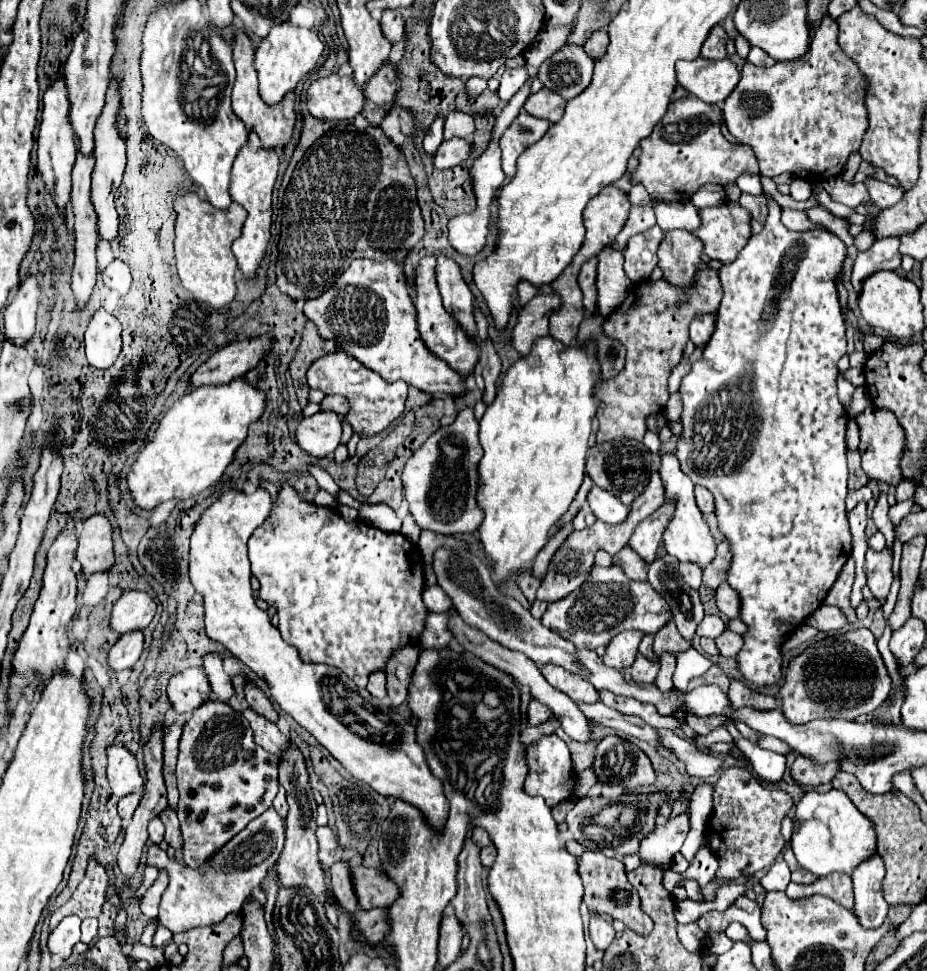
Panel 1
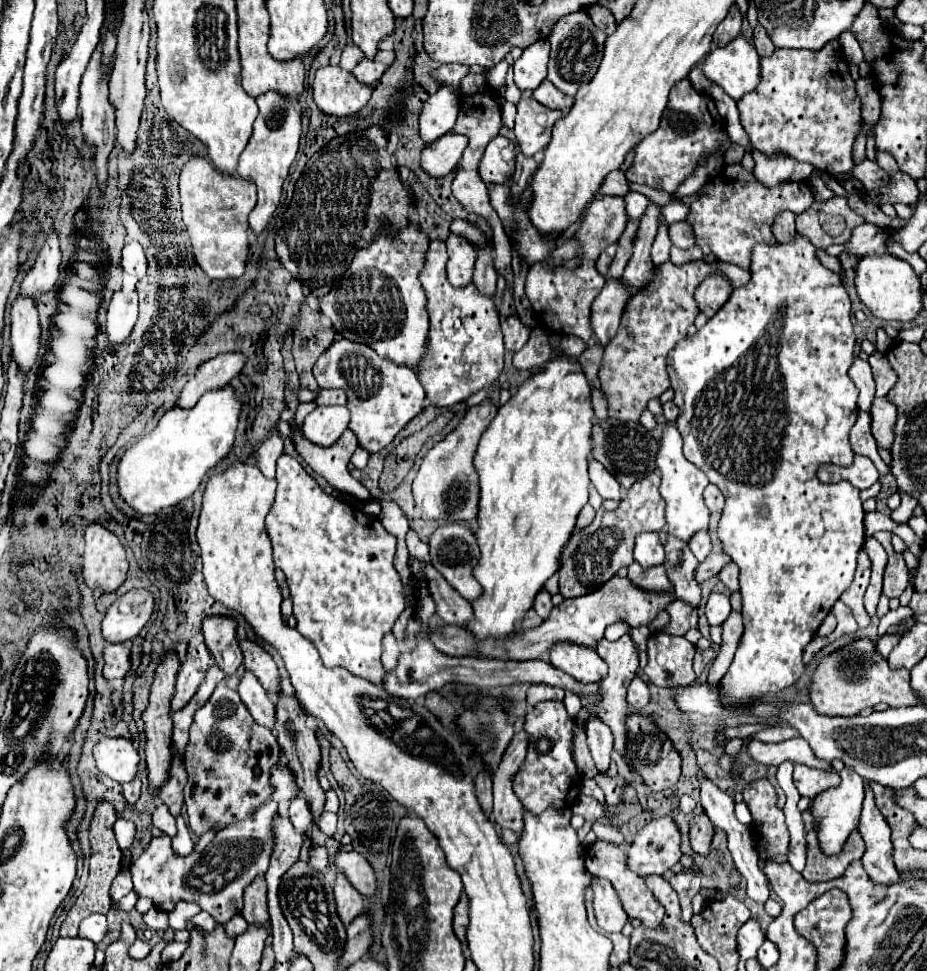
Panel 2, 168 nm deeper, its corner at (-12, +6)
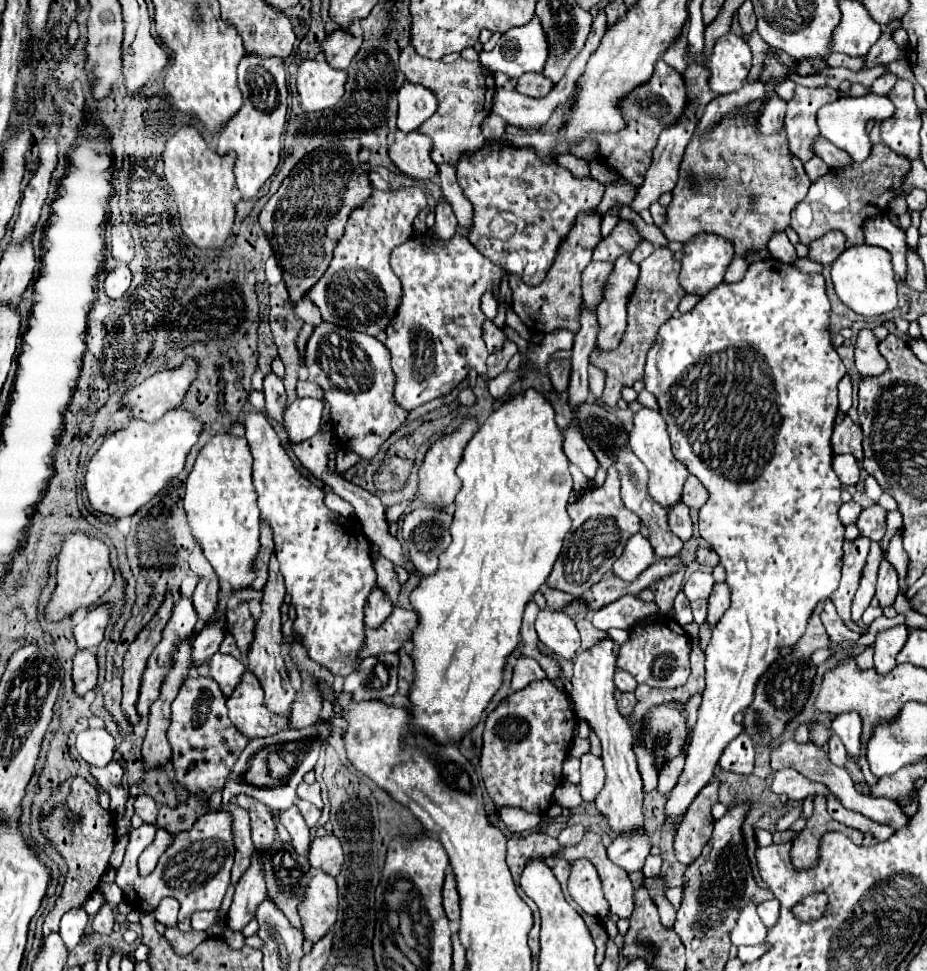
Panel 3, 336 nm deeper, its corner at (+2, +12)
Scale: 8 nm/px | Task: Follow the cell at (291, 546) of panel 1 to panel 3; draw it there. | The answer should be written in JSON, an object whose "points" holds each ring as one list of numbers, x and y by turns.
{"points":[[250,412,250,414,246,414,246,418,244,418,244,428,246,428,246,440,248,440,248,444,250,444,250,452,252,452,252,456,254,456,254,488,256,488,256,492,258,492,260,518,266,520,266,522,270,524,270,528,272,528,272,534,274,534,274,554,276,554,276,560,278,560,278,564,280,564,280,572,282,572,282,576,284,576,286,592,288,592,290,598,292,598,290,604,292,604,294,610,296,610,296,618,294,618,294,622,292,622,292,634,294,634,296,638,300,638,302,646,308,650,308,656,310,656,314,662,318,662,320,666,324,666,326,670,330,670,334,676,342,676,342,678,344,678,344,676,356,672,356,670,360,668,360,664,362,664,360,652,362,652,362,648,364,648,364,638,366,638,366,634,364,634,364,606,368,604,368,598,370,598,372,590,376,588,376,572,374,572,374,566,372,566,372,546,368,544,364,532,360,532,360,524,358,524,356,518,342,518,342,516,338,516,338,514,334,514,332,510,326,508,322,488,318,488,312,480,308,480,306,476,302,476,302,474,296,470,296,466,292,464,290,456,286,454,280,438,276,436,274,428,268,424,266,416,262,416,260,412]]}

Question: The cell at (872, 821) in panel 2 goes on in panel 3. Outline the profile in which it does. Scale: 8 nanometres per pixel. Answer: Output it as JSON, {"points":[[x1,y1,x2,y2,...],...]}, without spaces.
{"points":[[844,712,844,714,836,716,832,722,832,730,840,736,842,744,846,746,848,758,854,764,858,764,858,758,862,754,862,748,860,748,860,732,862,732,860,716,856,712]]}

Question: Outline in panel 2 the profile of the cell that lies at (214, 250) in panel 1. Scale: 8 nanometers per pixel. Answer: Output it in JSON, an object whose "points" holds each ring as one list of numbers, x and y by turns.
{"points":[[194,156,180,172,180,202,196,262,208,278,242,276,248,260,248,214,256,206,254,182,238,174,222,174,208,158]]}

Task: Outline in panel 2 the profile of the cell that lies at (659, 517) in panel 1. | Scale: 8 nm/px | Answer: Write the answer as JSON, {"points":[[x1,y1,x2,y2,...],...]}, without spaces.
{"points":[[642,532,636,538,636,548,634,548,634,560,642,568,652,568,664,564,664,546,660,542,658,532]]}

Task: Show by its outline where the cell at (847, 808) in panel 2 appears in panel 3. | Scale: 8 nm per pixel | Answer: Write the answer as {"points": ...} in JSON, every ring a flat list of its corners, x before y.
{"points":[[832,734,832,738,830,738,828,756,830,756,832,764,844,768,844,764,846,764,846,750,844,750,844,746,842,746,842,742,840,742,840,738,836,734]]}

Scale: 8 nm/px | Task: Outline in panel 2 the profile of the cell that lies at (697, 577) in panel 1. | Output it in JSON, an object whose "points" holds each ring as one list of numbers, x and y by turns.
{"points":[[702,532,702,534,694,534,694,538,690,538,688,542,690,550,694,552,694,556,698,558,698,562,702,562,710,550,712,550,712,544,710,544,710,534,708,532]]}

